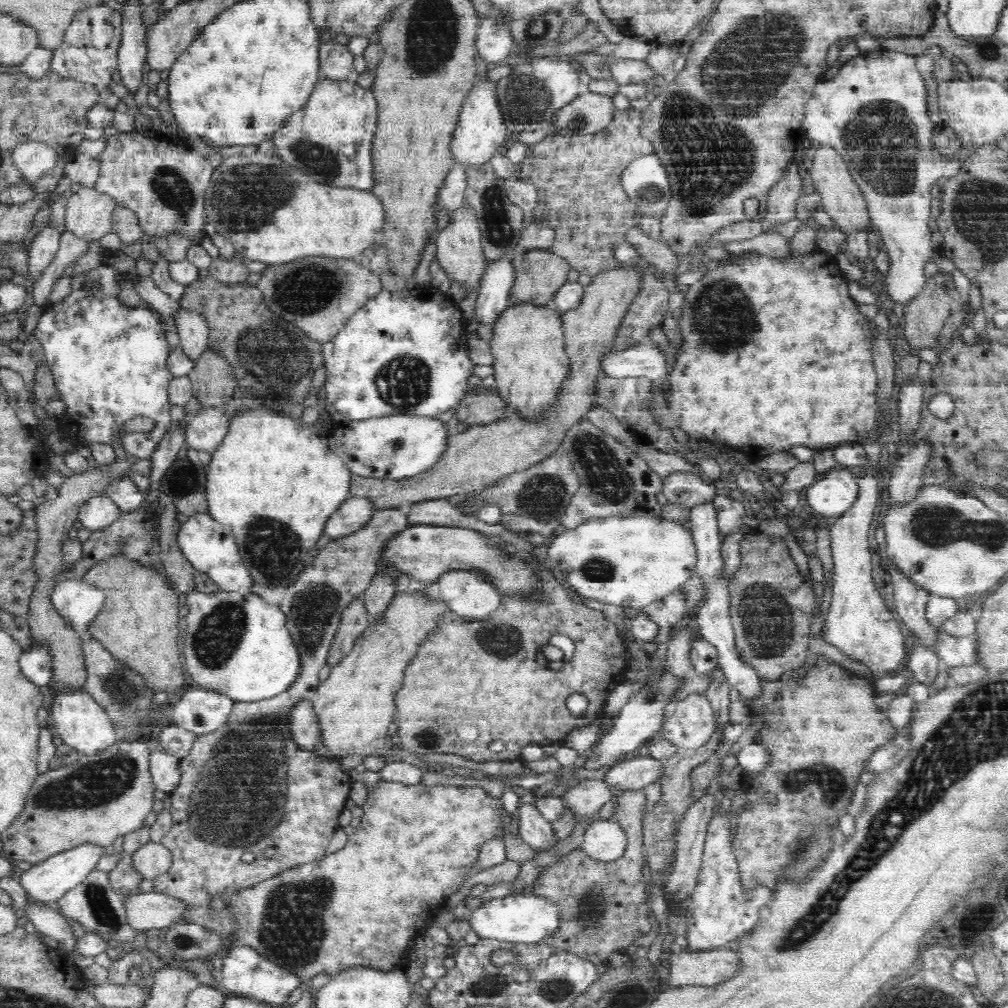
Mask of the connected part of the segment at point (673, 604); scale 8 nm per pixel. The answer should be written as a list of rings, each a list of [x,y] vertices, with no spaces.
[[[680,588],[672,595],[650,603],[642,609],[642,612],[658,625],[658,634],[656,634],[653,645],[659,645],[669,640],[674,628],[685,616],[687,608],[685,602],[684,593]]]

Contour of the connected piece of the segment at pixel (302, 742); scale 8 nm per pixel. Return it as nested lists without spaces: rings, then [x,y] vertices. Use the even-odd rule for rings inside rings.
[[[303,700],[291,710],[291,730],[297,746],[302,750],[321,748],[320,727],[311,705],[311,701]]]

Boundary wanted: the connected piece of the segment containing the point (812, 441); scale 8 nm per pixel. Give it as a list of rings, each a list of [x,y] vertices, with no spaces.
[[[813,248],[810,254],[790,254],[784,260],[768,258],[755,252],[734,255],[732,260],[726,260],[715,270],[706,271],[701,280],[690,285],[685,294],[682,305],[682,316],[677,320],[682,344],[678,348],[672,347],[676,362],[667,378],[667,389],[665,392],[655,391],[649,400],[648,410],[653,416],[653,421],[666,430],[678,428],[690,437],[692,444],[697,446],[698,442],[712,442],[712,444],[723,444],[734,447],[736,452],[744,454],[752,464],[762,461],[766,456],[792,450],[794,447],[806,446],[808,450],[822,451],[823,449],[834,449],[838,444],[844,444],[846,440],[862,444],[868,434],[874,430],[878,406],[876,406],[876,371],[872,362],[872,334],[873,323],[858,313],[858,304],[850,297],[848,289],[850,281],[838,267],[838,262],[832,254],[824,254]]]

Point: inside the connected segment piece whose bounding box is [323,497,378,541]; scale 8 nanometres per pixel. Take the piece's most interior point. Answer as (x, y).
(353, 514)

